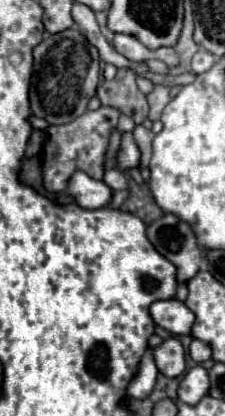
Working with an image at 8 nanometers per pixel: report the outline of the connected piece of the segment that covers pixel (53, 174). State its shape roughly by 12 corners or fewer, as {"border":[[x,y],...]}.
{"border":[[101,106],[47,128],[43,180],[63,192],[77,170],[103,178],[121,112]]}

